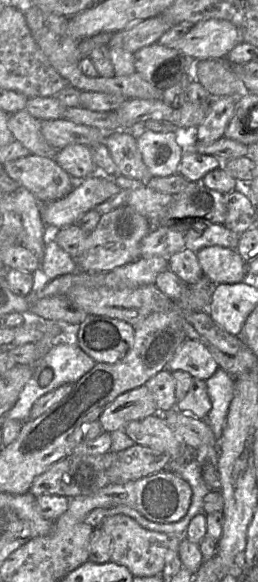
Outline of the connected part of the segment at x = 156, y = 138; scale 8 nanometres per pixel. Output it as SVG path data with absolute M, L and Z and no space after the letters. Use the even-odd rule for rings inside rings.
M139 129L137 147L152 177L165 177L178 173L184 147L178 145L176 133L156 133Z

